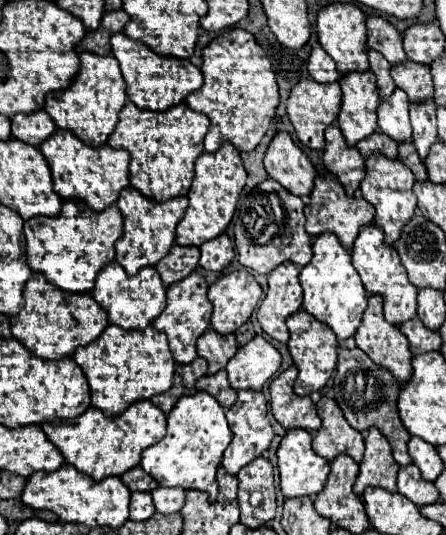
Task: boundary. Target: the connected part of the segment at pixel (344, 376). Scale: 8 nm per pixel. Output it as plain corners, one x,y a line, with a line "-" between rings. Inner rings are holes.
358,347
356,349
338,349
338,365
334,373
334,401
342,409
346,421
360,433
370,427
380,429
392,445
394,459
404,467
412,465
412,457
408,455
410,433
400,425
400,417
396,413
396,401
400,395
400,383
392,377
392,373
384,367
378,367
372,359
368,359

